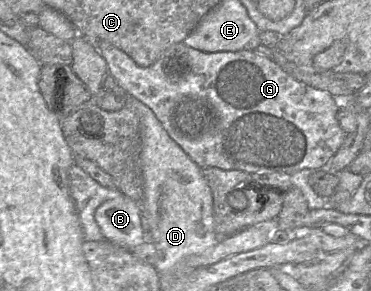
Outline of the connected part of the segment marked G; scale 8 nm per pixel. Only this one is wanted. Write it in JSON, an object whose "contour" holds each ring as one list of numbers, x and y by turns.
{"contour":[[184,42,172,45,149,67,138,66,124,51,109,44,95,43,105,59,108,73,113,76,128,96,134,97,149,107,162,124,168,135,184,150,184,152,201,168,219,168,222,170,240,170,247,173,287,173,309,169,324,169,336,154,345,139,345,133,338,124,339,108,336,98,326,91,308,86,285,72,272,58,261,55,252,49,243,49,233,52,206,53,193,49]]}

